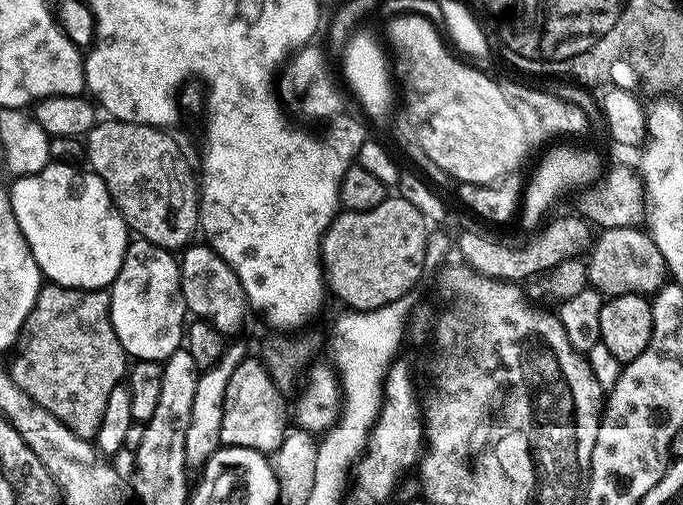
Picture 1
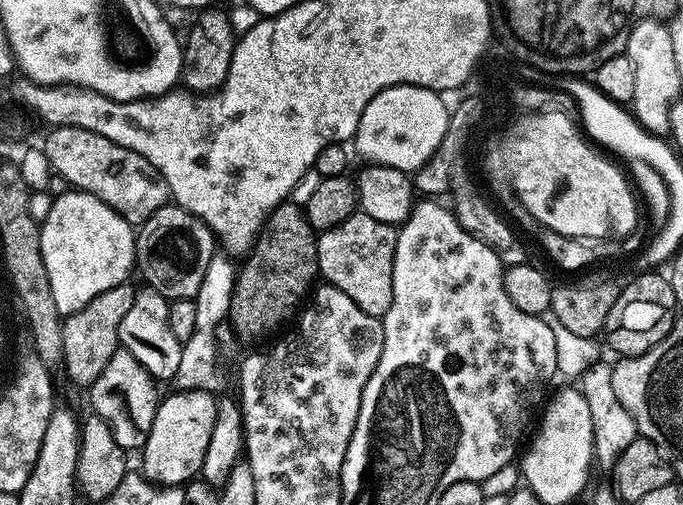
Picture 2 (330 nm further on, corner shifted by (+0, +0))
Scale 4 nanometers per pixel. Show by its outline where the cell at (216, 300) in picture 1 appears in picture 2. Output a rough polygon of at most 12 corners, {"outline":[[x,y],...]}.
{"outline":[[169,202],[136,232],[135,267],[169,302],[191,300],[217,250]]}

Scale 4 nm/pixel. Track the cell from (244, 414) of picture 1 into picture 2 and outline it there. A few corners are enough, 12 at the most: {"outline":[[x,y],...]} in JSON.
{"outline":[[203,388],[161,399],[138,465],[146,481],[201,475],[217,397]]}

